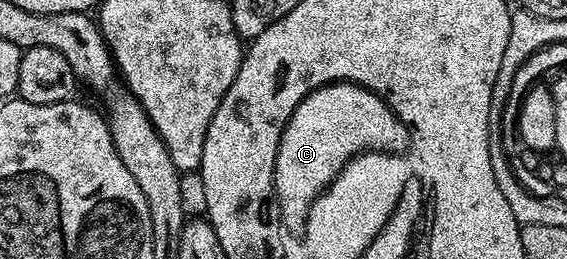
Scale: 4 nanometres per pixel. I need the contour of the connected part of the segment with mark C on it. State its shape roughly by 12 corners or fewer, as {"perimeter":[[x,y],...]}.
{"perimeter":[[334,83],[295,107],[279,143],[281,221],[353,157],[404,154],[407,127],[370,89]]}

